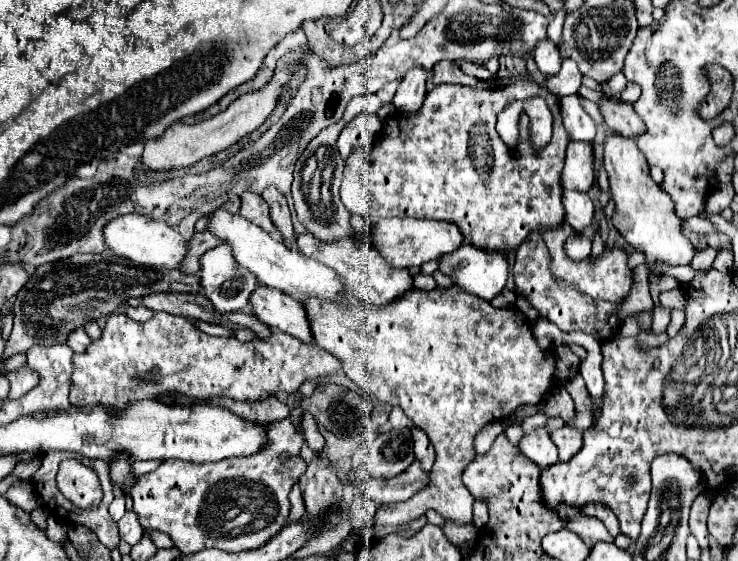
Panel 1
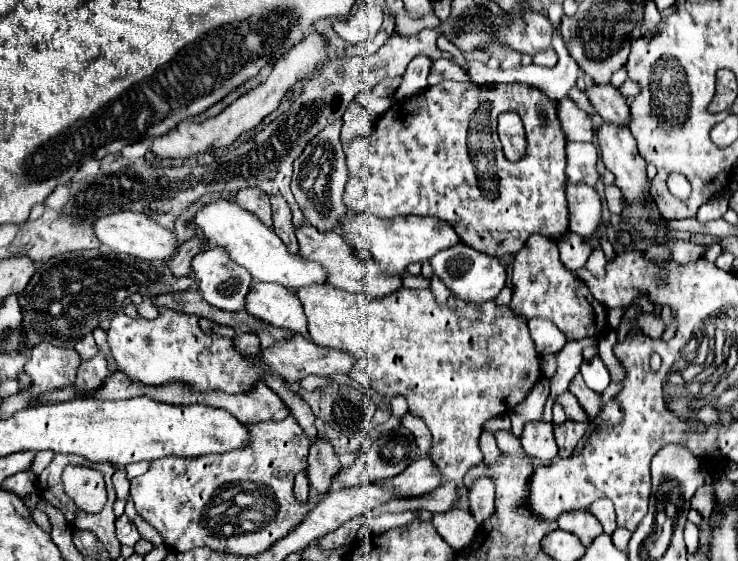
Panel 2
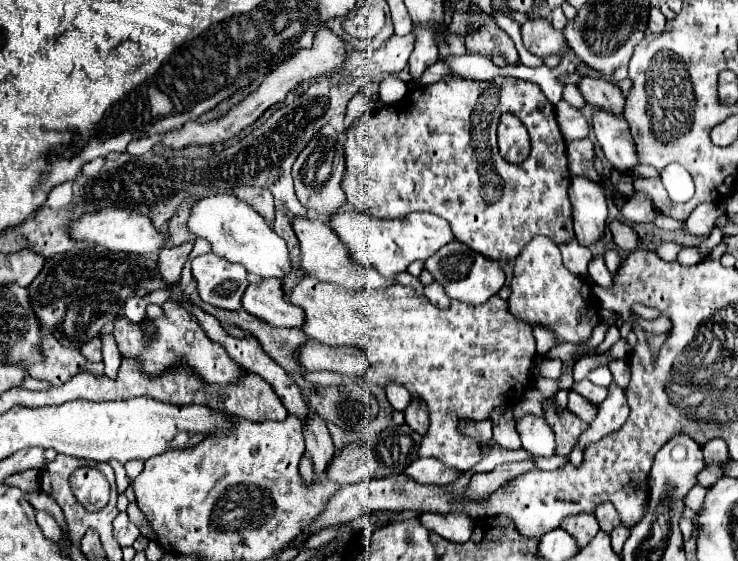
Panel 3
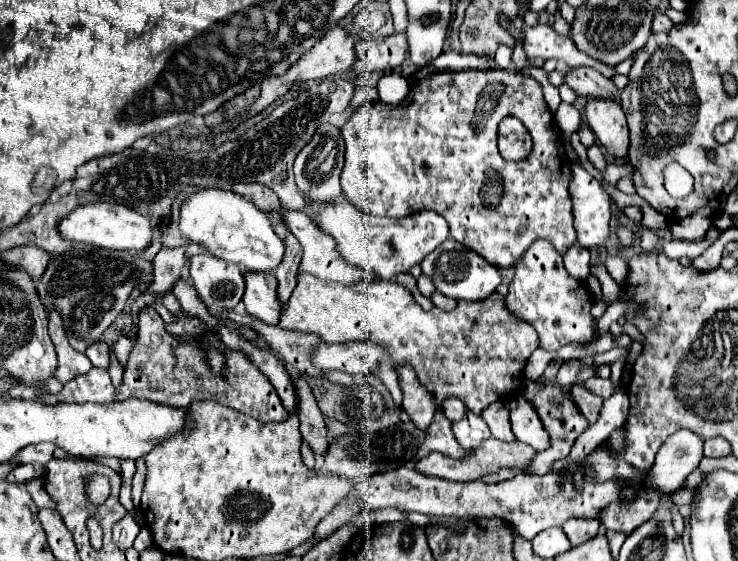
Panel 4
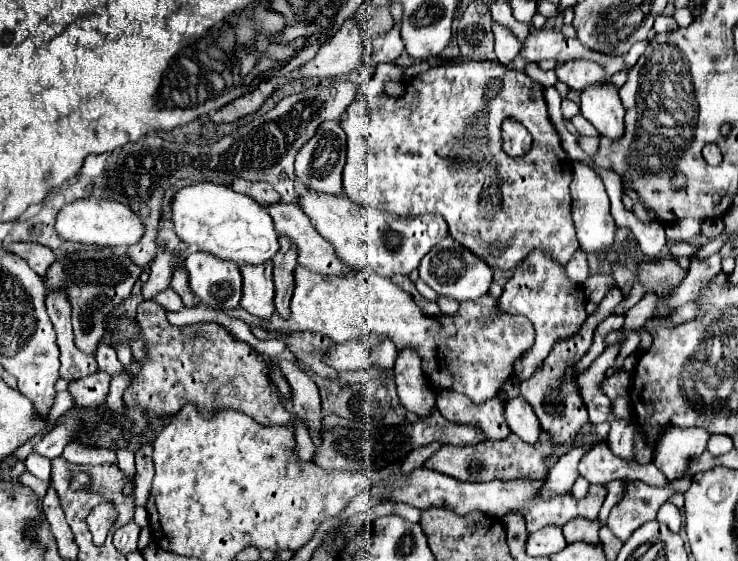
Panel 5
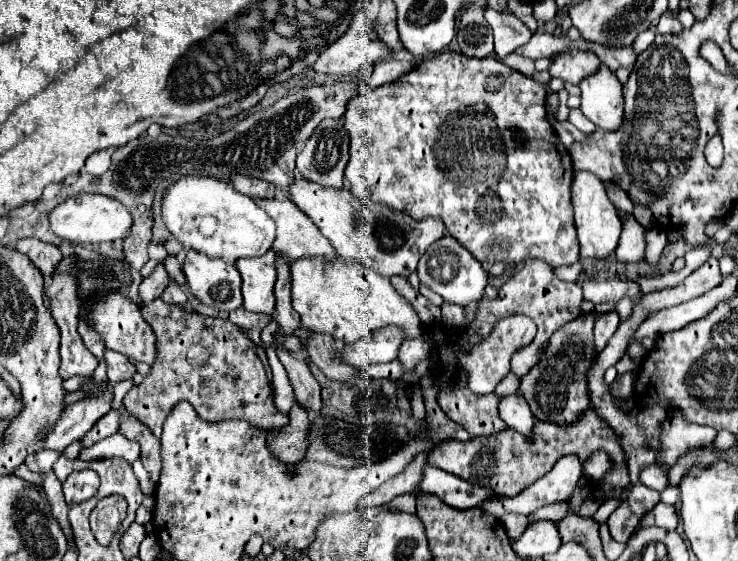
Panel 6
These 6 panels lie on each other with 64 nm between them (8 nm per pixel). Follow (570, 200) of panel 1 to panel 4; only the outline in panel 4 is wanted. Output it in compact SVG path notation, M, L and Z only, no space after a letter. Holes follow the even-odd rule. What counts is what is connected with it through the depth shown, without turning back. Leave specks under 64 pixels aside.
M578 162L572 164L570 196L574 202L572 212L578 244L584 248L602 246L610 236L610 196Z

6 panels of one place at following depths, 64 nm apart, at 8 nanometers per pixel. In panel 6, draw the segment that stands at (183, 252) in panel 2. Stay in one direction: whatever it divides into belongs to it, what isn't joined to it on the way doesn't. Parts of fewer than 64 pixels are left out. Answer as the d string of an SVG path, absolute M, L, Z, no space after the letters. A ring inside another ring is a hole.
M160 264L148 278L142 280L142 284L140 284L140 288L138 288L138 290L140 290L142 304L148 304L148 302L160 298L160 294L162 294L164 288L168 286L168 282L170 282L170 278L168 278L168 274L166 274L166 270L164 270L164 264Z

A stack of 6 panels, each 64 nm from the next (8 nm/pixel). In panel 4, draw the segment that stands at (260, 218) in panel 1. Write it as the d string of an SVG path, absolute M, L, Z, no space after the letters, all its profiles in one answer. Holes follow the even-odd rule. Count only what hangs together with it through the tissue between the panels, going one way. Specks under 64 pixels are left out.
M238 182L232 188L236 194L244 196L246 200L254 202L262 212L266 214L274 214L276 208L280 206L280 200L276 196L276 192L264 184L256 184L256 182Z

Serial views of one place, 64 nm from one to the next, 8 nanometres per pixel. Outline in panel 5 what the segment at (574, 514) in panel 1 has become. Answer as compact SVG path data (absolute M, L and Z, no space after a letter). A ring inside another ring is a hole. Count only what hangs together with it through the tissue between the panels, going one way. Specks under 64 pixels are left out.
M572 518L562 526L566 542L586 542L586 544L598 544L600 522L598 520L584 520L584 518Z

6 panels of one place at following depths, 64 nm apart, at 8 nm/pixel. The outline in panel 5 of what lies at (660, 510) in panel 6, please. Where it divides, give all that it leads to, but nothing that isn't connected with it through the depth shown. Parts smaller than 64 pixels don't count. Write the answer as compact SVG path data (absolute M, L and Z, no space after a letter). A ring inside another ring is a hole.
M665 502L658 510L656 520L666 524L669 529L678 533L682 526L682 518L680 518L679 509L670 502Z

